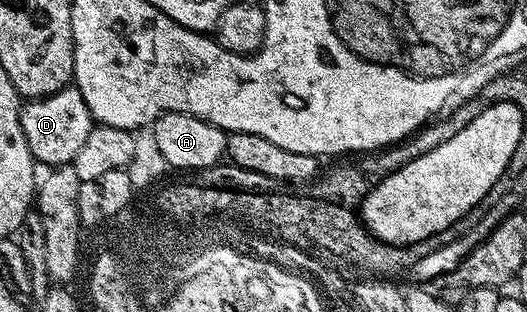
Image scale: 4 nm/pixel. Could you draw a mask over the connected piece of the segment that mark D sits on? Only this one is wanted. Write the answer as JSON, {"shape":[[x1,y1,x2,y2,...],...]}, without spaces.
{"shape":[[73,85,57,91,47,99,23,102,20,107,20,129,24,129,24,141,28,141,28,149,35,164,46,163,47,168,73,164,76,153,80,153,84,140,95,126,84,97]]}

